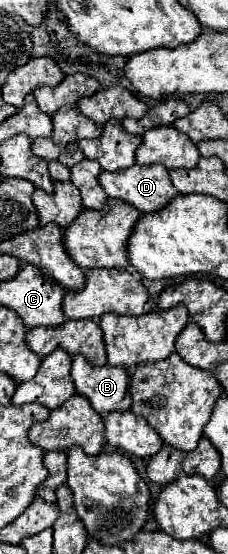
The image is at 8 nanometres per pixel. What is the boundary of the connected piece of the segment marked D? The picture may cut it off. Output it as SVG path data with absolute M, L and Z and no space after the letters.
M133 165L121 171L103 171L99 175L99 183L105 193L113 199L121 199L141 213L157 211L165 207L169 199L177 195L177 189L171 185L169 171L155 165Z

